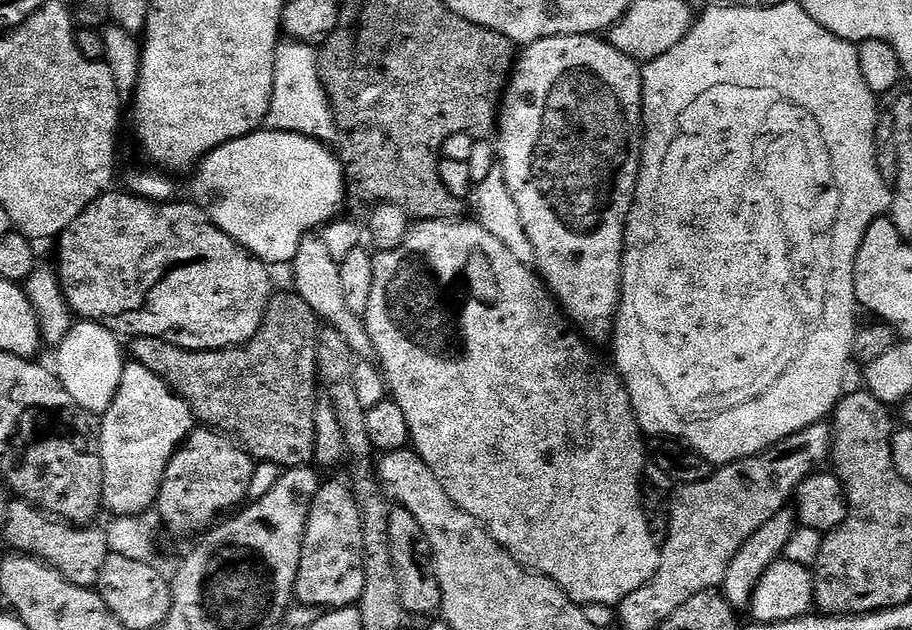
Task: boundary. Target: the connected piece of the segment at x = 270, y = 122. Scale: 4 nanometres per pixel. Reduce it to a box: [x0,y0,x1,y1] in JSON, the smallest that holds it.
[266,42,336,142]

